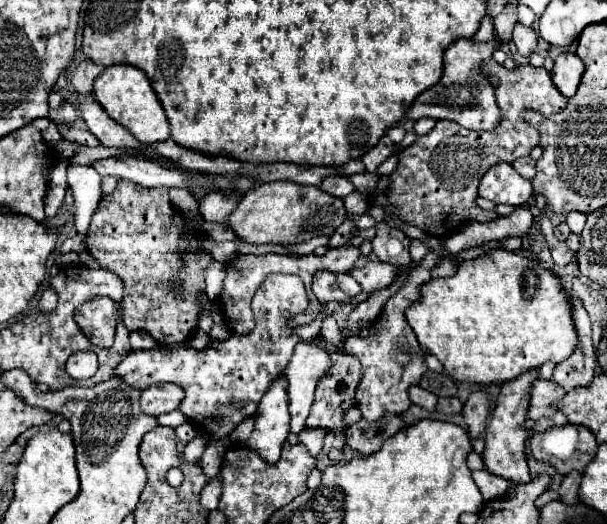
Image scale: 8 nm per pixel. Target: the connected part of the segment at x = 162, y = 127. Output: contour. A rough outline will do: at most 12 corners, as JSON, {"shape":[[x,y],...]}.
{"shape":[[103,70],[97,102],[141,144],[169,138],[169,122],[145,72]]}

